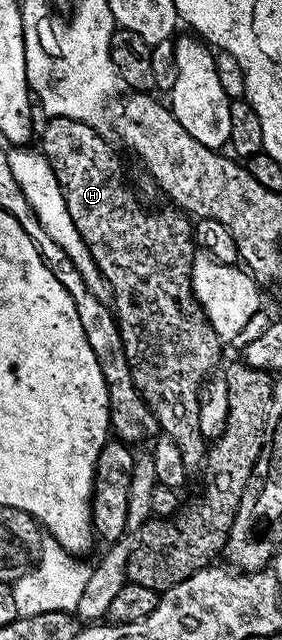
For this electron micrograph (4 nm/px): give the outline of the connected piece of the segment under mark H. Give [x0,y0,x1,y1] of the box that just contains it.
[41,118,221,476]

